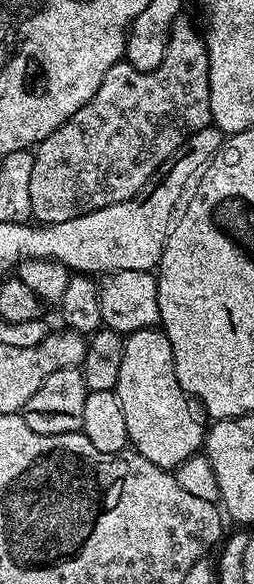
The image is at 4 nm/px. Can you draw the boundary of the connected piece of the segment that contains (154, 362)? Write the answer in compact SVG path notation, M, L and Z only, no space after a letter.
M163 328L139 329L123 340L124 354L114 392L118 403L122 403L131 448L150 463L175 470L188 457L201 452L205 426L200 426L199 419L192 414L189 398L178 383L174 351Z

